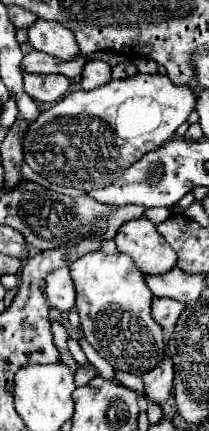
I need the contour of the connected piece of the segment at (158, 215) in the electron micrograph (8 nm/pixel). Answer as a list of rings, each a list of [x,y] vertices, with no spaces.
[[[152,208],[152,210],[146,210],[146,212],[144,212],[144,216],[146,216],[152,224],[156,224],[156,226],[158,226],[164,218],[168,218],[170,214],[172,214],[172,212],[166,210],[166,208]]]

